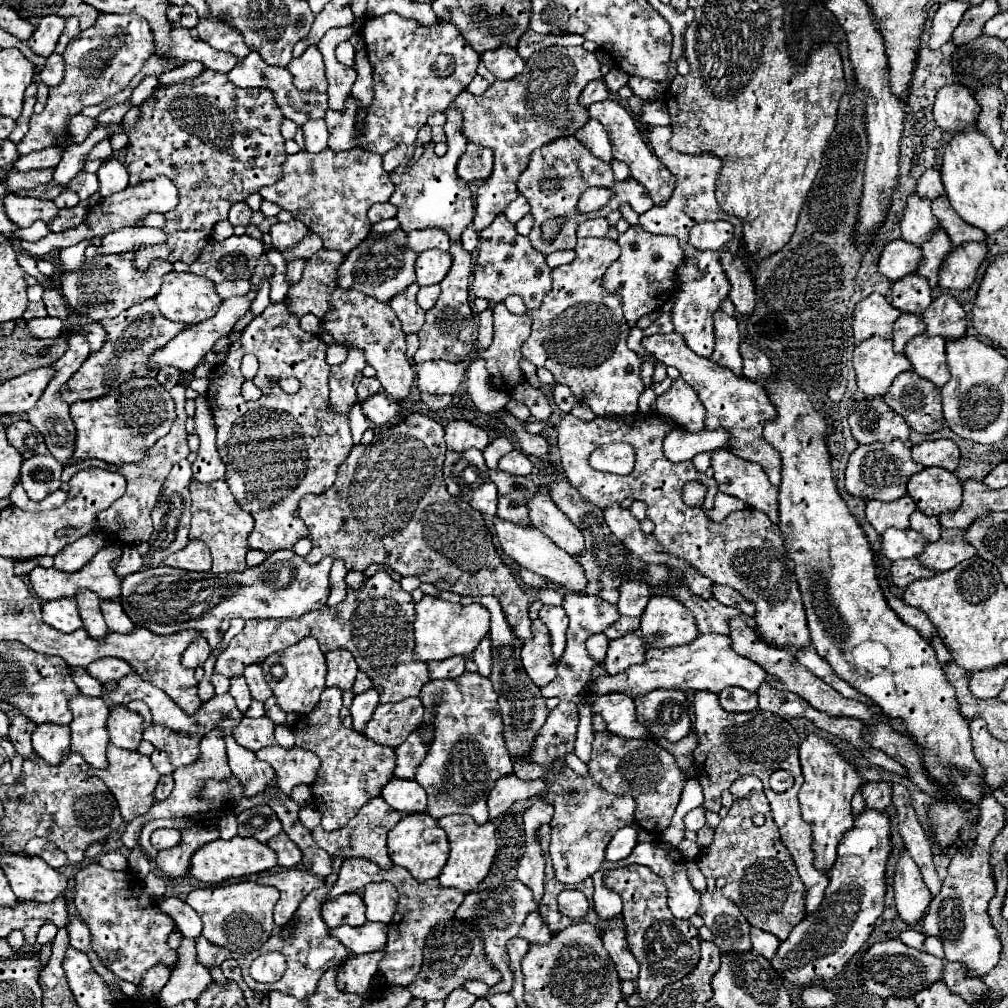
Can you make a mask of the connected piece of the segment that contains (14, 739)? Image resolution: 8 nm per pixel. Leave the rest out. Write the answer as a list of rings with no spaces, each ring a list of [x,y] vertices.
[[[17,713],[13,719],[11,719],[11,729],[9,729],[9,741],[13,743],[15,751],[21,755],[21,757],[29,757],[33,753],[33,747],[31,747],[31,735],[35,731],[35,723],[31,719],[25,719],[25,715]]]

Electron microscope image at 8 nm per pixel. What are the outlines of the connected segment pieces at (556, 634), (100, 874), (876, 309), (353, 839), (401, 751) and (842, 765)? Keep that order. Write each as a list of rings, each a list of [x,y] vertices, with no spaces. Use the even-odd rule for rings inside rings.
[[[543,605],[541,609],[541,621],[547,625],[549,635],[551,635],[551,651],[555,661],[561,659],[563,651],[565,651],[565,631],[567,631],[567,615],[563,607],[551,607],[551,605]]]
[[[89,863],[77,871],[75,877],[75,899],[73,899],[79,917],[85,921],[93,935],[93,949],[107,967],[121,977],[123,981],[141,985],[143,973],[161,963],[169,969],[177,965],[179,953],[167,945],[171,929],[175,929],[175,921],[155,909],[155,901],[141,889],[139,883],[129,879],[125,871],[109,871],[99,863]],[[117,951],[115,961],[107,961],[111,953]]]
[[[871,293],[861,299],[853,311],[853,337],[857,343],[873,335],[891,339],[893,323],[901,311],[897,311],[881,293]]]
[[[373,797],[369,803],[365,803],[361,807],[361,811],[341,829],[337,831],[325,831],[321,827],[313,829],[311,835],[315,839],[315,843],[325,849],[331,857],[333,855],[341,855],[341,857],[363,857],[367,861],[377,863],[381,869],[389,869],[393,863],[389,859],[387,853],[387,831],[401,819],[401,815],[397,811],[393,811],[383,797]]]
[[[425,723],[421,729],[413,731],[401,747],[395,749],[397,753],[397,767],[395,767],[395,777],[399,779],[413,779],[417,767],[425,759],[429,751],[429,743],[433,739],[433,725]]]
[[[809,733],[799,747],[799,761],[803,765],[803,785],[799,789],[799,805],[803,819],[813,829],[813,851],[815,851],[815,867],[829,871],[835,863],[837,845],[843,839],[845,831],[853,829],[851,799],[853,793],[859,791],[867,783],[861,771],[853,767],[843,755],[835,755],[835,745],[815,733]]]

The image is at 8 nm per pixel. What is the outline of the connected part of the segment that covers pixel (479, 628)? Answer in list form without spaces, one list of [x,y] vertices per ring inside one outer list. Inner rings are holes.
[[[423,595],[419,603],[415,603],[415,653],[413,657],[417,661],[441,661],[449,659],[453,655],[467,657],[475,651],[477,643],[489,633],[489,611],[481,607],[479,603],[461,605],[461,603],[449,603],[439,597]]]

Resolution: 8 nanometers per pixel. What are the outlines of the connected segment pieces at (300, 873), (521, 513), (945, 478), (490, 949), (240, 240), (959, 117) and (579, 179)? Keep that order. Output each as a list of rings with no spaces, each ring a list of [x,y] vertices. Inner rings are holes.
[[[283,869],[271,871],[257,879],[261,885],[273,885],[279,889],[281,899],[275,905],[275,923],[281,927],[289,923],[299,907],[299,903],[309,895],[313,889],[323,887],[325,881],[305,869]]]
[[[499,469],[489,471],[489,477],[497,485],[499,491],[499,505],[497,505],[497,517],[517,523],[517,525],[529,525],[529,507],[525,503],[529,501],[529,495],[537,495],[541,487],[531,477],[517,477],[503,473]]]
[[[927,467],[909,479],[907,493],[913,497],[921,513],[937,517],[959,509],[963,487],[955,473],[939,467]]]
[[[517,879],[515,881],[509,881],[509,885],[497,885],[493,889],[467,893],[465,899],[463,899],[463,903],[455,911],[455,919],[457,921],[469,923],[469,927],[477,929],[477,933],[481,935],[481,941],[483,941],[485,959],[493,965],[493,969],[497,969],[501,973],[501,981],[497,985],[489,987],[489,991],[493,991],[493,995],[495,993],[509,993],[511,987],[513,987],[513,971],[509,969],[509,953],[507,953],[505,943],[509,939],[513,939],[513,937],[517,937],[517,933],[519,933],[525,917],[531,911],[537,911],[537,905],[533,901],[533,895]]]
[[[231,235],[221,243],[207,243],[199,259],[191,265],[174,262],[177,272],[195,271],[209,277],[213,283],[231,279],[251,279],[257,267],[257,259],[263,255],[263,243],[249,235]]]
[[[945,85],[937,91],[933,119],[943,131],[959,133],[973,125],[979,117],[981,107],[973,99],[971,91],[961,85]]]
[[[561,137],[549,145],[543,145],[541,149],[535,149],[531,153],[531,161],[529,161],[525,173],[517,181],[517,187],[519,187],[519,193],[529,201],[531,215],[535,217],[535,225],[529,233],[529,239],[531,239],[533,247],[545,255],[559,251],[559,249],[573,249],[577,243],[575,231],[577,231],[579,223],[585,219],[607,217],[611,211],[617,211],[621,203],[629,203],[633,207],[633,211],[639,215],[653,207],[653,201],[651,201],[649,193],[645,191],[645,187],[641,187],[641,183],[637,183],[633,177],[627,177],[625,181],[615,181],[611,163],[605,163],[605,161],[593,157],[591,151],[581,141],[577,141],[575,137]],[[593,185],[611,187],[615,191],[615,197],[603,209],[593,211],[589,215],[579,215],[577,213],[577,201],[579,201],[581,193]],[[553,217],[565,219],[565,223],[561,225],[557,239],[553,239],[553,243],[545,243],[541,239],[541,223],[545,223],[545,219],[553,219]]]

